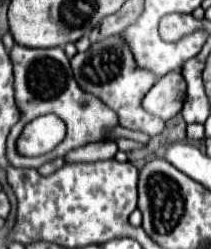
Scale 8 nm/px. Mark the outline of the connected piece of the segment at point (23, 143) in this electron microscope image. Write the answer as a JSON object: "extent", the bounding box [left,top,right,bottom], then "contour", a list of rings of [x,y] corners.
{"extent":[19,115,65,155],"contour":[[[56,115],[33,119],[19,137],[19,151],[23,155],[43,155],[51,151],[65,137],[65,123]]]}

